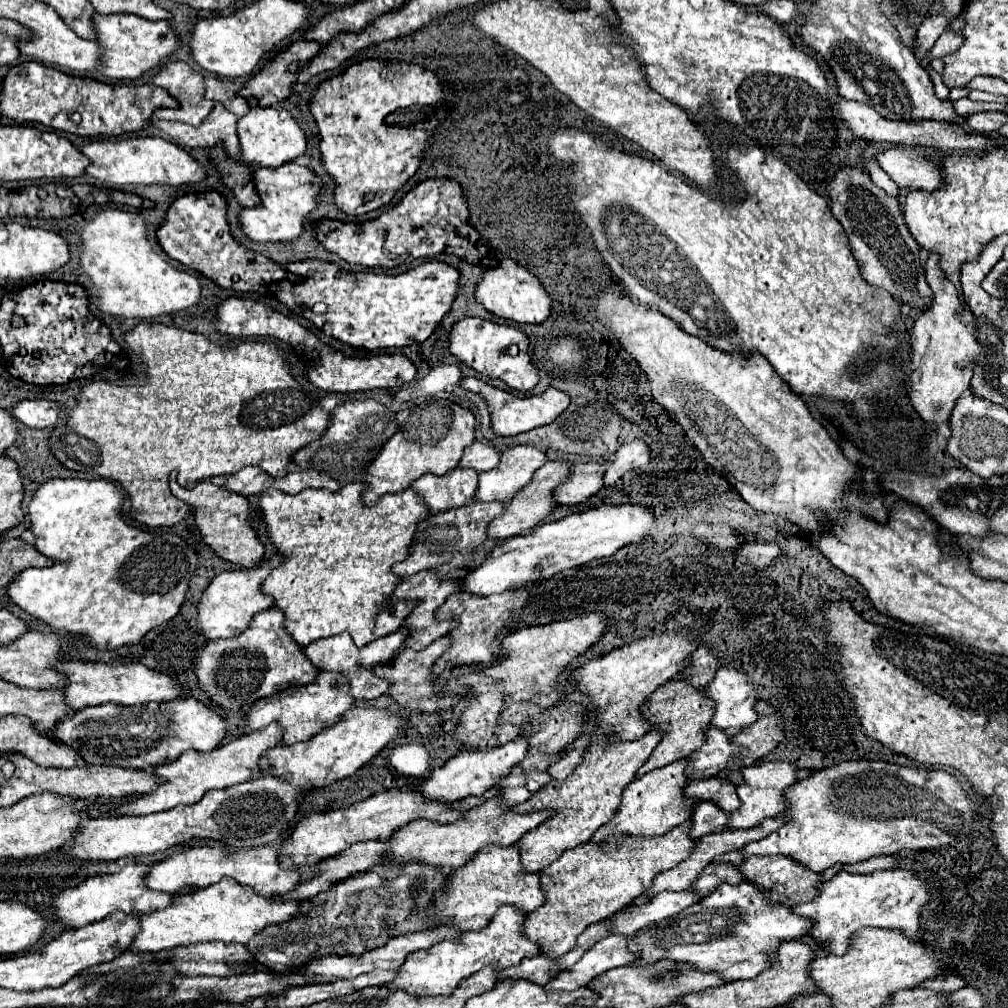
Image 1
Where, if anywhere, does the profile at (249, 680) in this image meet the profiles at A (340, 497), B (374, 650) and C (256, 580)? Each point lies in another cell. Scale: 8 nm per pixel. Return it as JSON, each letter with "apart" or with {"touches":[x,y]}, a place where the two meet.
{"A":{"touches":[287,629]},"B":{"touches":[310,660]},"C":{"touches":[245,629]}}

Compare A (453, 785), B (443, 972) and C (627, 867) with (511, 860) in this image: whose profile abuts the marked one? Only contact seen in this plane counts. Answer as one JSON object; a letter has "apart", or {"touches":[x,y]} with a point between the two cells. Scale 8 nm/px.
{"A":"apart","B":{"touches":[494,915]},"C":{"touches":[543,892]}}

